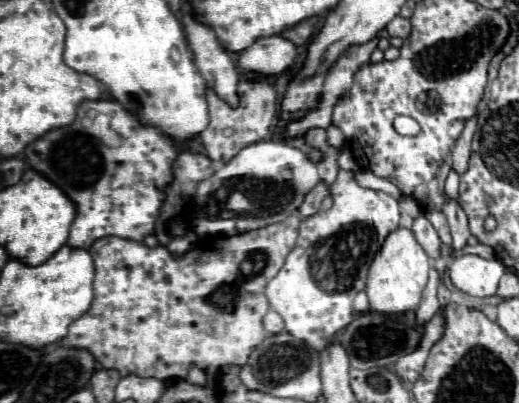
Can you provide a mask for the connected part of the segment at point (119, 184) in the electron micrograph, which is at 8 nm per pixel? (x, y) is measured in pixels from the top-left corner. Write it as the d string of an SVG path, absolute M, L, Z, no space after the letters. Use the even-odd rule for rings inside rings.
M98 99L82 105L82 111L96 109L112 115L112 127L128 139L116 147L104 147L100 141L84 133L80 117L60 129L52 129L38 141L26 147L26 161L32 169L54 181L74 203L76 219L70 227L68 245L88 249L96 239L116 235L132 241L142 241L154 233L154 223L164 201L164 189L172 181L172 161L178 151L160 129L140 125L132 113L126 113L118 101Z

